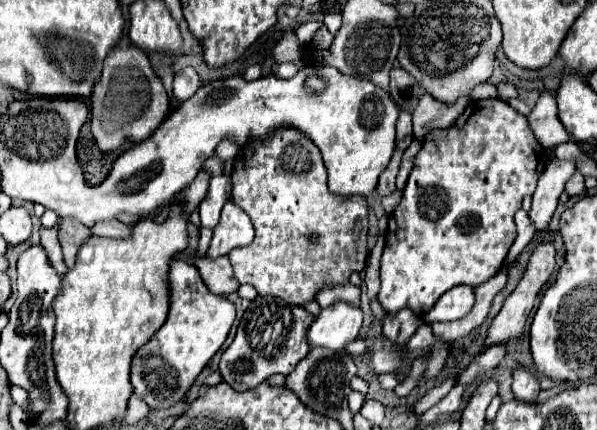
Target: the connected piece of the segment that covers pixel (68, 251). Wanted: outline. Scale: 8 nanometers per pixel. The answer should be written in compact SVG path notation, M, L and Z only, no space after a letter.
M72 219L60 221L60 245L62 245L62 253L68 269L74 267L78 249L90 235L92 235L90 229L84 227L82 223L72 223Z

